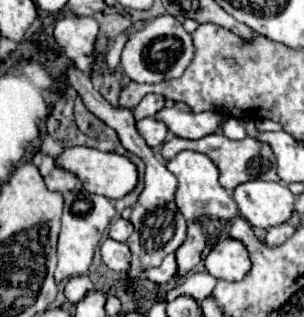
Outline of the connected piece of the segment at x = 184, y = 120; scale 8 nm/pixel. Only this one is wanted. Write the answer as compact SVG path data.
M175 103L175 107L163 107L157 115L157 121L165 123L169 131L177 137L183 139L201 139L209 133L217 133L219 125L227 119L221 113L205 111L205 113L195 113L191 111L185 103Z

